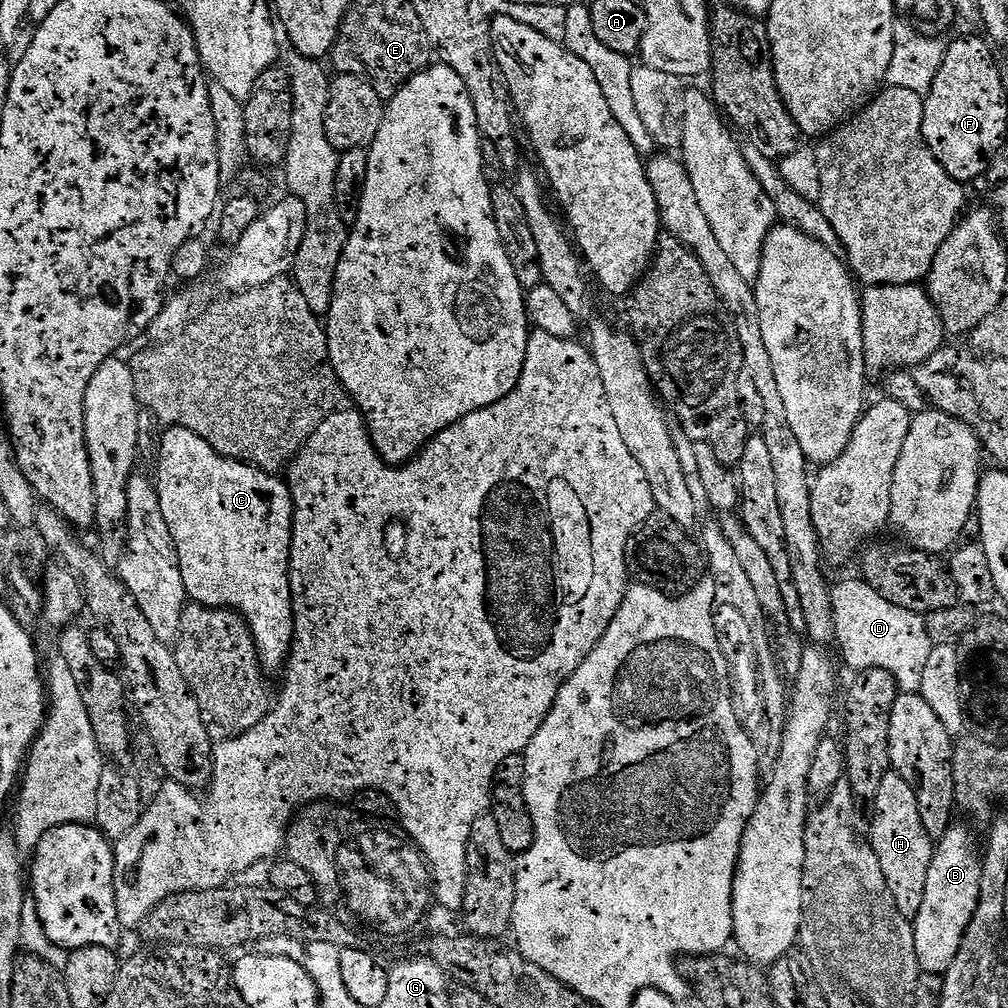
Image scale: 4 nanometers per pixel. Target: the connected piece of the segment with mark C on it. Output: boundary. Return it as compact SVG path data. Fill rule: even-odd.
M168 428L165 431L165 436L160 440L160 457L156 460L156 476L154 475L154 483L156 486L156 493L158 494L158 502L162 508L162 518L166 520L166 526L170 532L170 538L172 544L176 548L176 561L180 567L180 574L182 576L182 582L184 583L184 595L193 604L201 604L207 608L225 608L229 612L237 612L238 615L244 618L244 621L248 624L248 629L252 631L252 641L256 644L256 656L260 659L261 665L268 666L268 664L280 664L283 665L287 661L291 650L292 642L294 639L294 625L292 623L292 587L288 585L288 547L292 545L292 495L288 492L287 483L279 475L264 472L261 468L254 468L250 464L243 464L241 460L231 460L225 456L218 455L212 447L202 438L198 438L198 434L194 434L190 430L185 428Z

